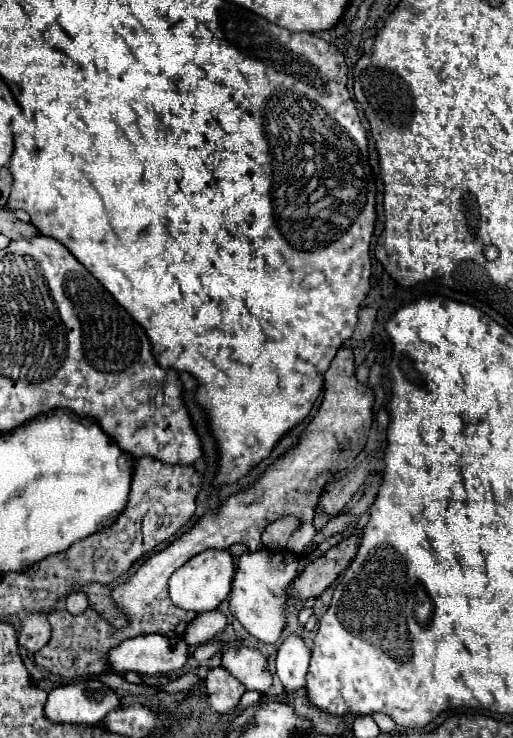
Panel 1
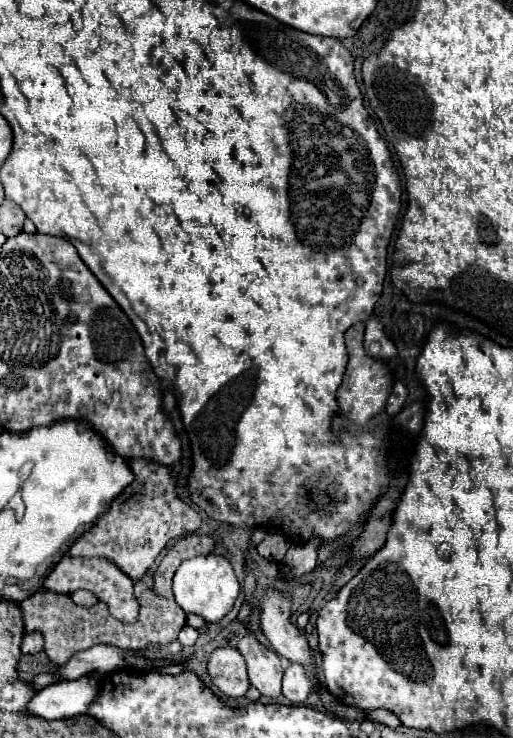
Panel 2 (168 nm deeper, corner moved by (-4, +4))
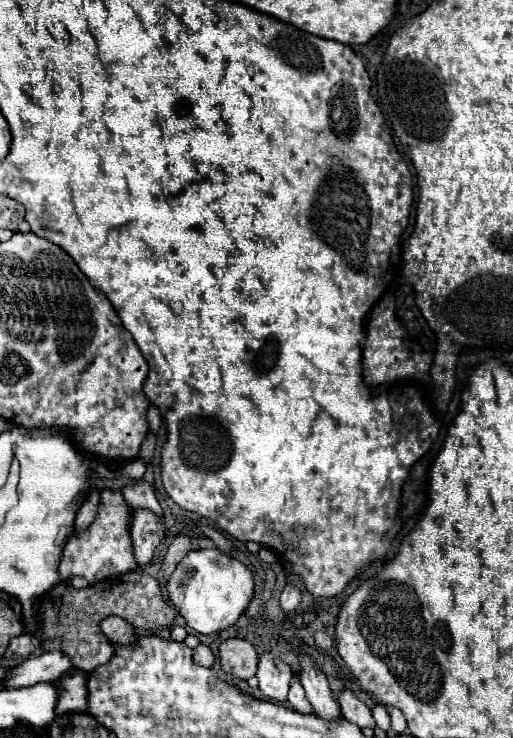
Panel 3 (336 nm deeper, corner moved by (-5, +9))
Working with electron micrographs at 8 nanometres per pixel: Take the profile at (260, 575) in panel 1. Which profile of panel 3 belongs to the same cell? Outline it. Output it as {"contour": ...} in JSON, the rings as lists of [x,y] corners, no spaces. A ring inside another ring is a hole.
{"contour":[[[303,655],[299,673],[301,673],[301,685],[307,693],[309,703],[313,705],[313,711],[321,715],[323,719],[341,719],[341,711],[339,711],[337,701],[331,695],[329,683],[323,671],[313,663],[309,655]]]}

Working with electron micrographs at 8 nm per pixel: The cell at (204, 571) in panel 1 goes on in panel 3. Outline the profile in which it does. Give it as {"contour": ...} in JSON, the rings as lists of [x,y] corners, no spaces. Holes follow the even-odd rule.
{"contour":[[[219,549],[189,551],[189,555],[185,555],[171,573],[165,587],[169,603],[179,611],[187,627],[201,635],[219,633],[231,627],[241,617],[241,613],[245,613],[255,595],[251,571],[241,561],[225,555]]]}

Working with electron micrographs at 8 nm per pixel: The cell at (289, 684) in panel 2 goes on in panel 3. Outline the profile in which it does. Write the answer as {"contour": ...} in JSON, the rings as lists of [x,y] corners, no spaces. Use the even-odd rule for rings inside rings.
{"contour":[[[293,679],[293,683],[291,683],[291,689],[289,689],[289,703],[291,703],[291,707],[293,707],[295,711],[299,711],[299,713],[303,713],[303,715],[313,713],[311,703],[307,701],[305,691],[303,691],[301,683],[297,683],[297,679]]]}

